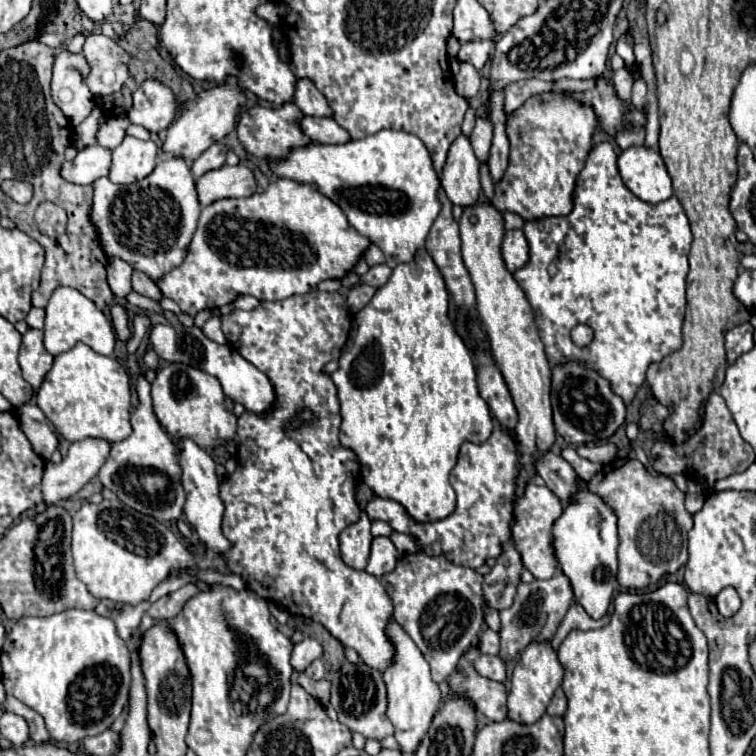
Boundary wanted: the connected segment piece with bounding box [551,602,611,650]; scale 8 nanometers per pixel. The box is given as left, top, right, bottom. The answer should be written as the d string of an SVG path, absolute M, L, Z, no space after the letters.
M573 602L573 604L569 606L569 610L567 610L567 614L565 614L565 618L563 618L563 622L561 622L561 626L559 626L557 634L555 634L555 638L551 640L553 650L557 650L557 648L559 648L561 640L563 640L571 630L575 630L575 628L579 628L579 630L593 630L593 628L601 628L601 626L605 626L605 624L609 622L610 618L611 613L608 613L603 616L603 618L595 620L595 618L591 618L591 616L585 612L585 608L583 608L579 602Z

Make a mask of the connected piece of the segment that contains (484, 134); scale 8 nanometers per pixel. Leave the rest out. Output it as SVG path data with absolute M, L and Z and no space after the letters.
M477 118L477 124L471 132L471 144L481 162L485 162L489 156L491 138L493 138L493 124L489 122L489 118Z

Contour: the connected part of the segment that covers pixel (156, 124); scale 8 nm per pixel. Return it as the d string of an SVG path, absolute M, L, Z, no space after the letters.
M145 80L133 92L129 120L145 126L149 132L165 130L179 110L179 102L169 86L159 80Z

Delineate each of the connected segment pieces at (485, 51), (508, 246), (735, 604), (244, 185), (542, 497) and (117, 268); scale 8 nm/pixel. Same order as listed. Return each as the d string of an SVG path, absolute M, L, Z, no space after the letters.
M473 40L473 42L465 42L461 44L459 50L459 60L467 60L471 62L477 70L481 70L485 66L485 62L489 60L489 50L491 50L493 42L491 40Z
M507 230L501 252L503 252L503 260L509 272L523 268L529 260L529 244L523 230Z
M727 586L727 588L723 588L723 590L715 596L715 604L717 604L719 612L721 612L725 618L729 618L729 616L733 616L735 612L739 612L739 608L741 608L741 598L739 598L739 594L737 594L735 588Z
M243 164L209 170L195 180L197 198L201 206L209 206L223 198L245 198L257 190L255 176Z
M529 482L523 490L523 494L515 502L515 522L513 522L513 544L517 552L521 554L523 566L539 580L549 580L555 570L557 562L553 558L553 552L549 550L549 530L553 522L559 518L563 506L561 500L547 488L547 486L537 486Z
M111 258L106 264L109 286L118 298L126 298L131 292L131 264L123 262L121 258Z

